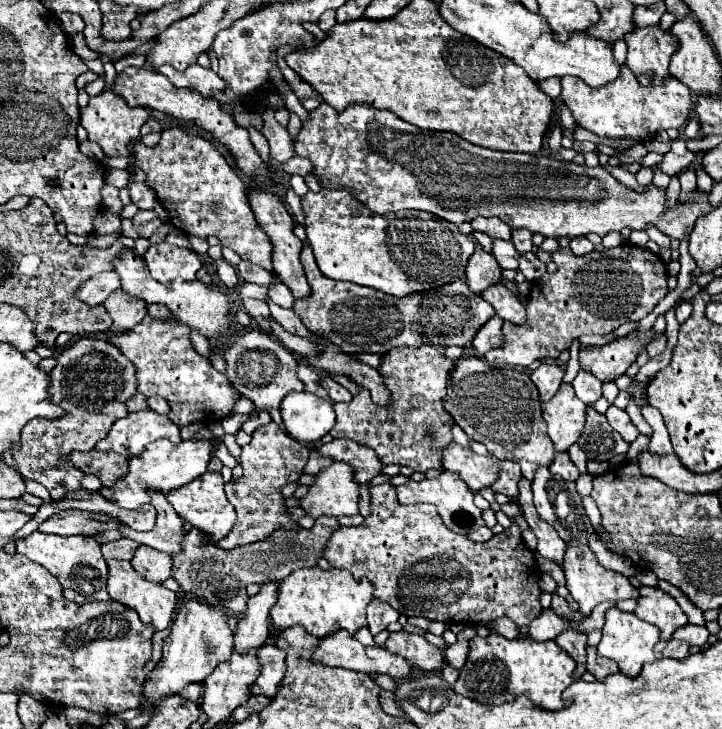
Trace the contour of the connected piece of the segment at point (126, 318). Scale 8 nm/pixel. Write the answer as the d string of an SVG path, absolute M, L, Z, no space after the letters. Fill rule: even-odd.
M115 290L105 302L103 302L107 314L113 320L113 326L121 328L121 330L131 330L133 326L137 326L143 316L147 314L145 310L145 302L133 298L131 294L127 294L125 290Z

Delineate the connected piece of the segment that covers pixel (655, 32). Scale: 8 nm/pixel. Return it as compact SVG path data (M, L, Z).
M659 26L637 28L625 36L629 46L627 66L635 76L653 74L651 86L661 86L669 78L669 58L677 48L677 40Z

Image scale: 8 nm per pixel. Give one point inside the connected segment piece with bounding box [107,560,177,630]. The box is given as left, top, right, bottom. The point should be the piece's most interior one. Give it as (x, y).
(154, 603)

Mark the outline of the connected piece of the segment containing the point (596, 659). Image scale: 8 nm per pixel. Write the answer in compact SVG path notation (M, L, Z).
M587 646L587 664L585 664L585 668L587 668L587 672L591 672L597 680L603 680L605 676L615 674L615 672L619 670L613 660L601 658L601 656L597 654L597 648L593 648L593 646Z

